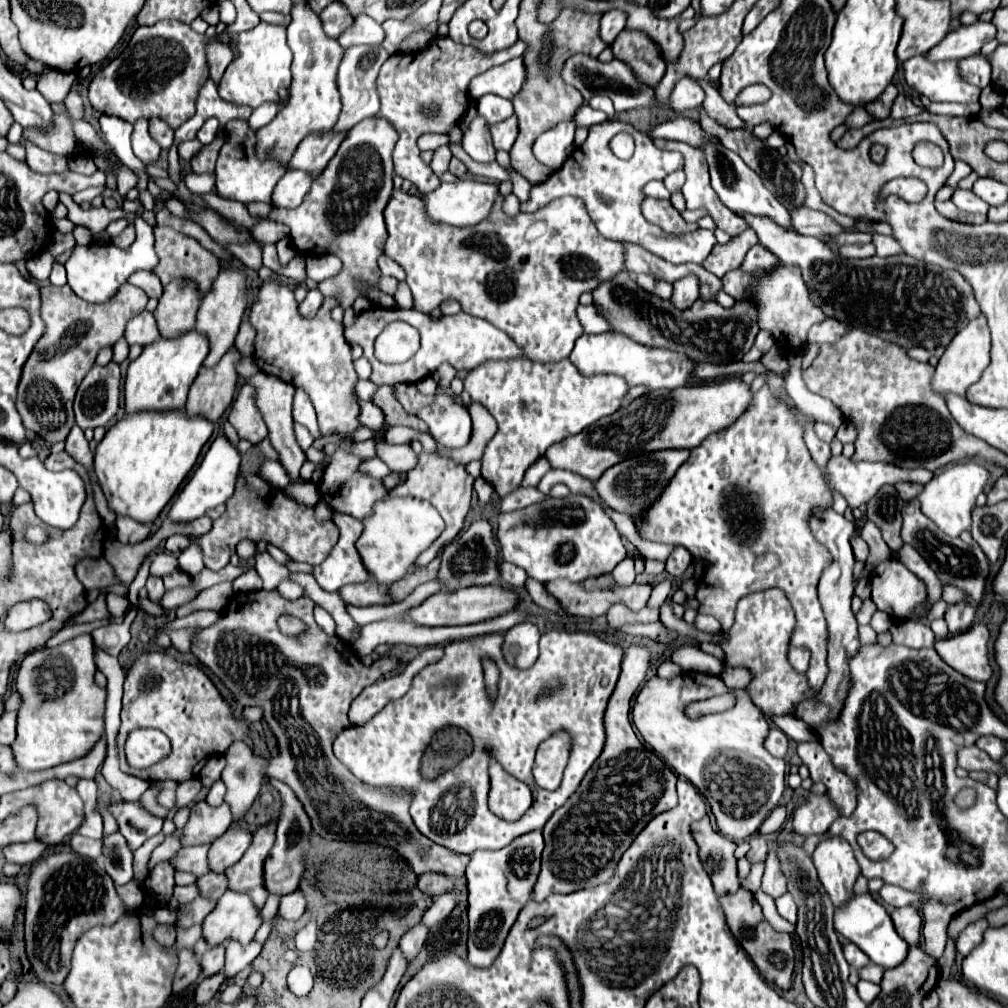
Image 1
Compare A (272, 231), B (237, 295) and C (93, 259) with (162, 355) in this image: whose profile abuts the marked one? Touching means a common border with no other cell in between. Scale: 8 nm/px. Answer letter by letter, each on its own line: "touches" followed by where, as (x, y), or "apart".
A: apart
B: touches (207, 344)
C: apart

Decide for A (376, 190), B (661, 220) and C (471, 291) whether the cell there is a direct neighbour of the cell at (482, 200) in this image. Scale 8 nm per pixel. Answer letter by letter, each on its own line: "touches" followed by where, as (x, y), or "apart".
A: apart
B: apart
C: touches (454, 225)

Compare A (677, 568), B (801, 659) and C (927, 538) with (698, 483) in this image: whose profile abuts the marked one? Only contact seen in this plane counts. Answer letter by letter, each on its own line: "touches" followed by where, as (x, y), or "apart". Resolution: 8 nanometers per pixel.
A: touches (685, 549)
B: touches (809, 653)
C: touches (908, 482)

